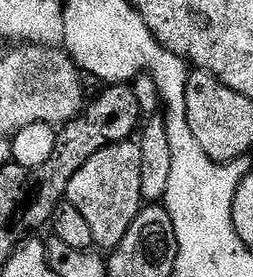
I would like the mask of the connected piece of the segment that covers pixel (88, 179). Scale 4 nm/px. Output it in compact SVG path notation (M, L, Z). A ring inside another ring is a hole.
M139 142L115 143L104 147L74 173L68 182L67 202L82 212L82 218L90 224L97 248L117 247L126 237L126 229L134 225L141 206L142 197L142 149Z

